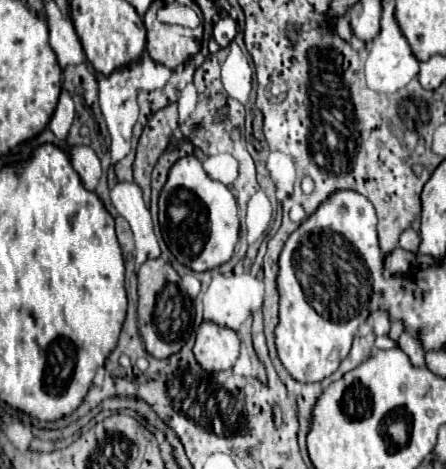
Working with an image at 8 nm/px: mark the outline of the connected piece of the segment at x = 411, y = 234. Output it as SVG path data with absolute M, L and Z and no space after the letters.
M412 226L406 228L406 230L400 234L400 246L402 246L404 250L416 252L416 250L418 250L418 244L420 244L420 236L418 236L418 232L416 232Z

